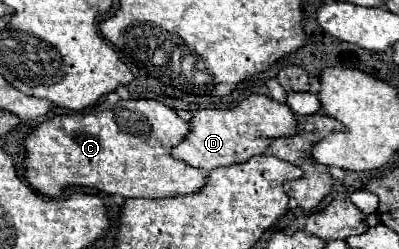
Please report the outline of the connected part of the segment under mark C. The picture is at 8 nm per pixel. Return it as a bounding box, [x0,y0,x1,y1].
[24,100,206,198]

